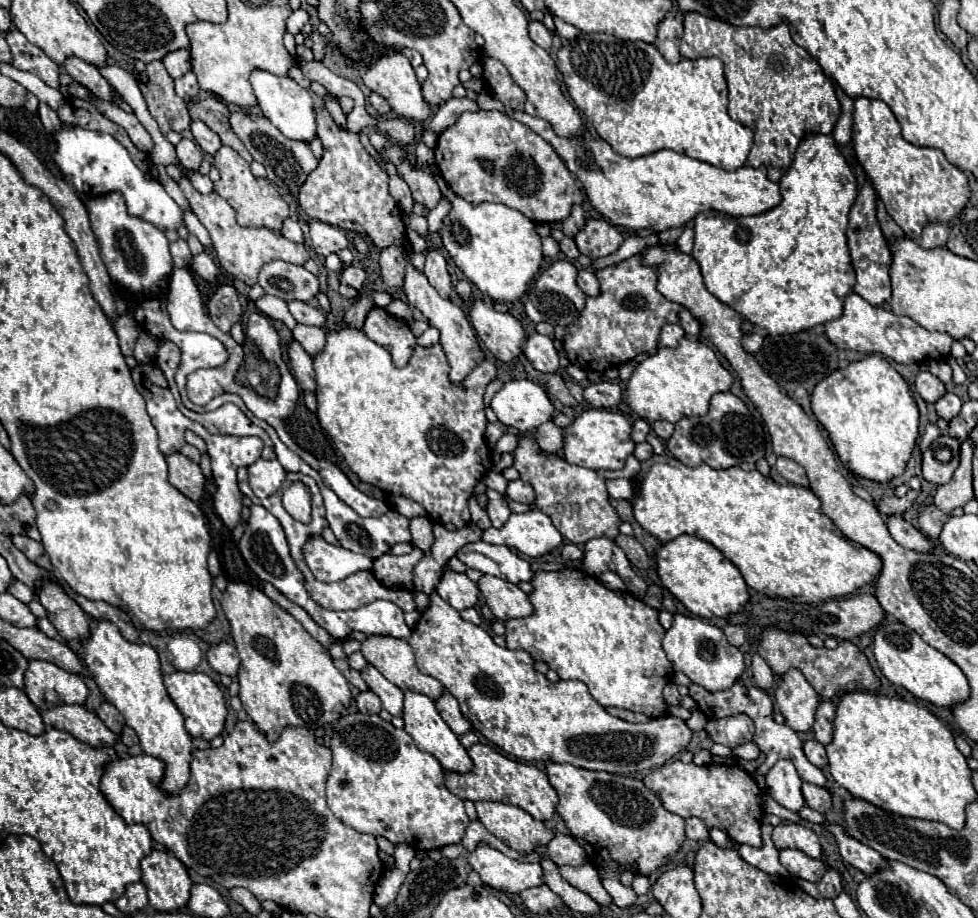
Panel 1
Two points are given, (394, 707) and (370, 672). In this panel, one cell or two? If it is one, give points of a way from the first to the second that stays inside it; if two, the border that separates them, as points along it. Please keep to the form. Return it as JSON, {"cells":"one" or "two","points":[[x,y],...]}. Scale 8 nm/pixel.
{"cells":"one","points":[[389,701]]}

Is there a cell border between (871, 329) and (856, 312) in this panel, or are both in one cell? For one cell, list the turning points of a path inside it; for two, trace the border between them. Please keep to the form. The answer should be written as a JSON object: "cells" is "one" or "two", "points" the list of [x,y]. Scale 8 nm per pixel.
{"cells":"one","points":[[862,321]]}

